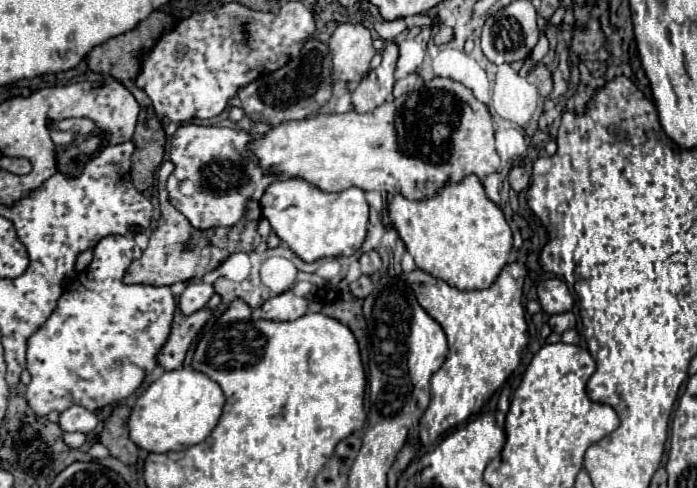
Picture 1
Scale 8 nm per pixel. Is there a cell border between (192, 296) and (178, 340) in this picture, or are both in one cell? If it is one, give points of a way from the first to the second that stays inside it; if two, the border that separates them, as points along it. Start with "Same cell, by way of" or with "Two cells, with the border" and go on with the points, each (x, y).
Two cells, with the border (186, 317), (188, 317), (190, 314), (194, 314), (194, 312), (198, 312), (198, 310), (203, 310), (205, 308)

